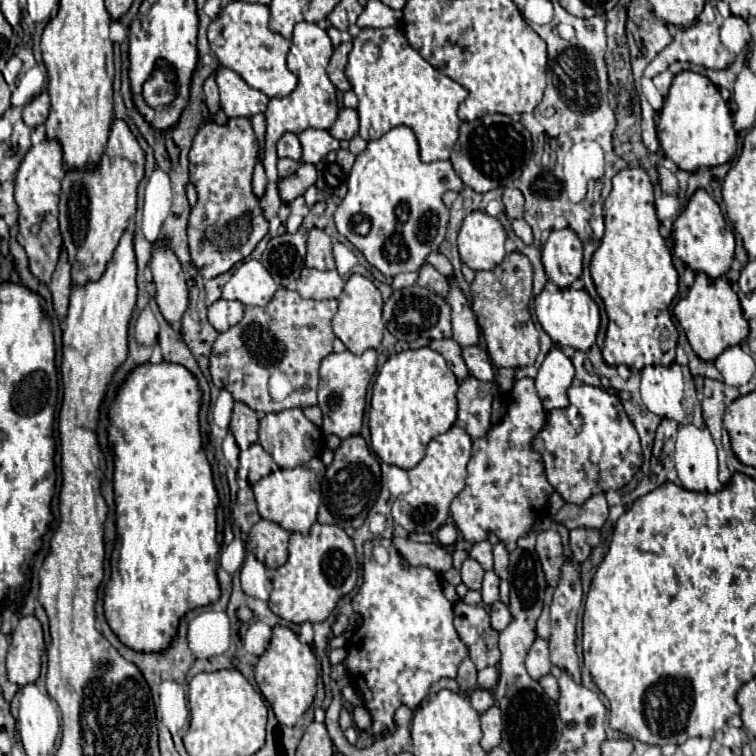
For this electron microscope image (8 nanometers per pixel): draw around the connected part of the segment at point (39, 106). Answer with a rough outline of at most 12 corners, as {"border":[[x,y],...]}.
{"border":[[46,91],[36,95],[22,111],[28,127],[44,125],[50,111]]}

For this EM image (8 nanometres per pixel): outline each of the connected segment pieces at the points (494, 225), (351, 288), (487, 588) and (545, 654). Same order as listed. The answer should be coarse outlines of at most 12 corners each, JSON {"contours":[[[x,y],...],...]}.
{"contours":[[[484,211],[466,215],[458,233],[462,261],[474,269],[502,263],[506,231]],[[350,275],[332,319],[354,355],[380,345],[382,295]],[[494,571],[484,575],[482,591],[484,605],[500,599],[498,575]],[[536,637],[526,655],[526,669],[534,681],[550,673],[548,641]]]}

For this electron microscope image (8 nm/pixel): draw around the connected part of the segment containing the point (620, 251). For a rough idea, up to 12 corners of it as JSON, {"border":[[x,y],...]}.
{"border":[[626,167],[590,273],[608,365],[670,365],[678,273],[654,189]]}

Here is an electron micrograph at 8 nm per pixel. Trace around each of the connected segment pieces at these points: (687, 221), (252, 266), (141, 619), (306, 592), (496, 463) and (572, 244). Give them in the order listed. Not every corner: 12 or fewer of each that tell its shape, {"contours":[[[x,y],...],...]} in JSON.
{"contours":[[[698,189],[674,221],[674,255],[718,279],[732,265],[734,231]],[[242,261],[222,299],[264,307],[280,285],[260,261]],[[134,367],[108,407],[106,621],[166,649],[220,597],[202,391]],[[338,525],[290,535],[270,609],[324,621],[356,587],[358,559]],[[518,379],[474,439],[450,515],[466,541],[508,551],[554,487],[534,437],[548,413]],[[572,229],[552,231],[542,265],[556,287],[582,275],[582,241]]]}

